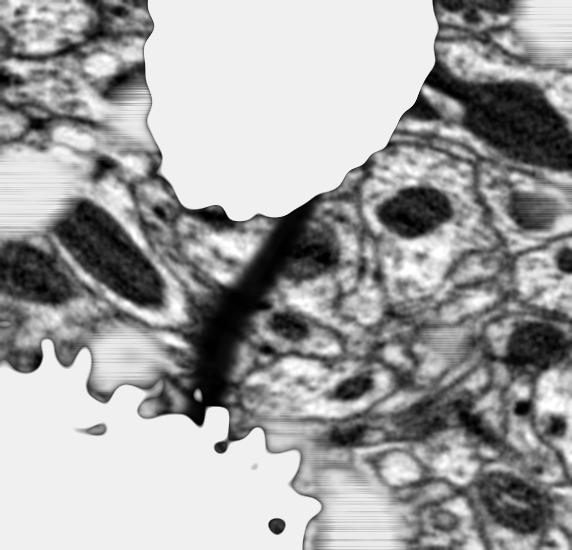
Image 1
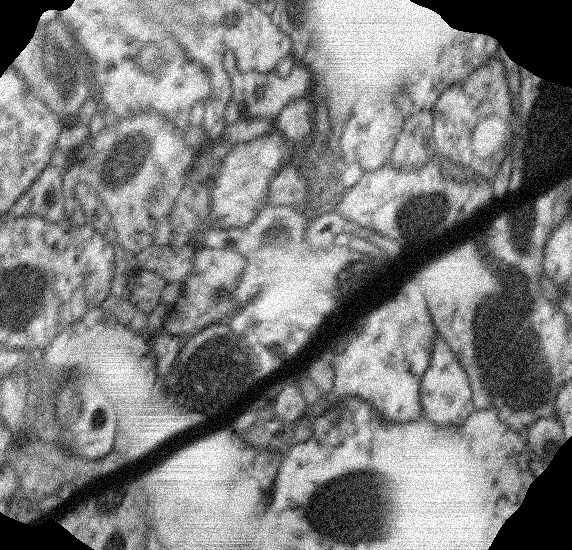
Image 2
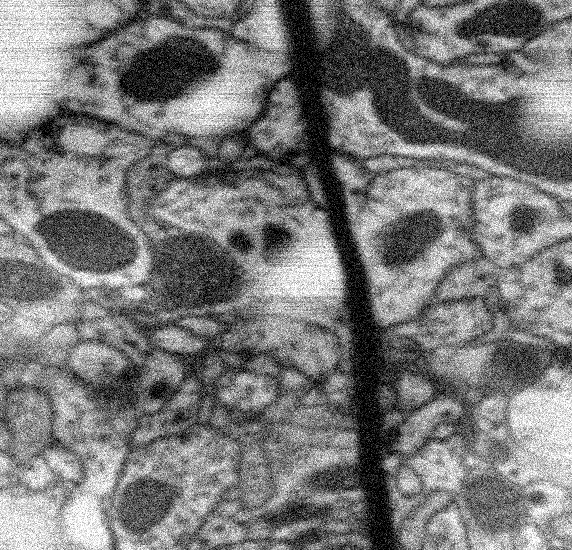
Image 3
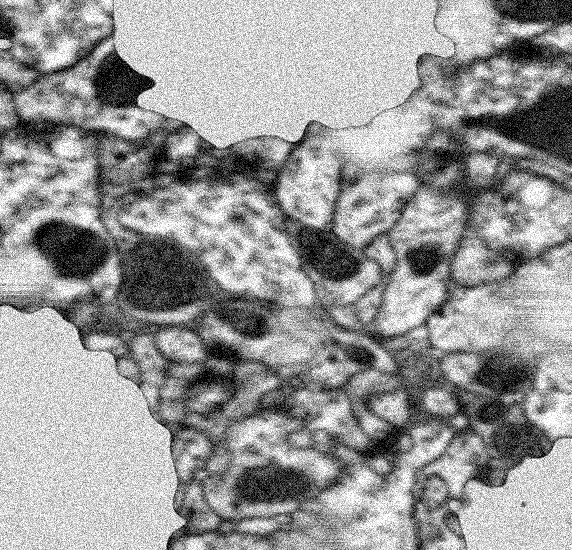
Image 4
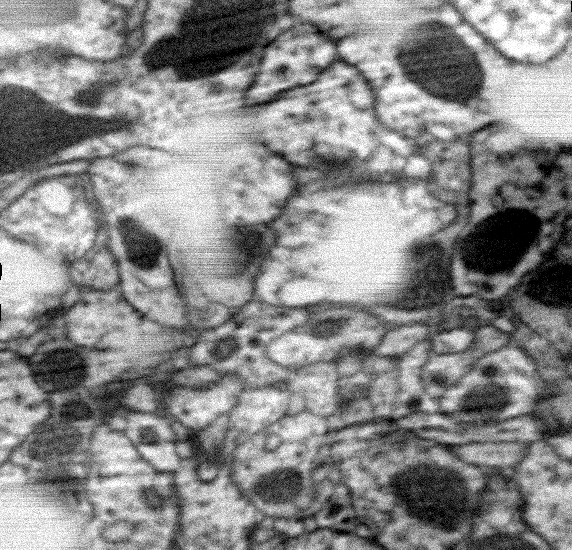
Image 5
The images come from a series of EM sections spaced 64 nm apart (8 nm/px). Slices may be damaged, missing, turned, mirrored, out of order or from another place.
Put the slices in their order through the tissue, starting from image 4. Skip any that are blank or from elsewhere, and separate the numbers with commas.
4, 5, 2, 3, 1

